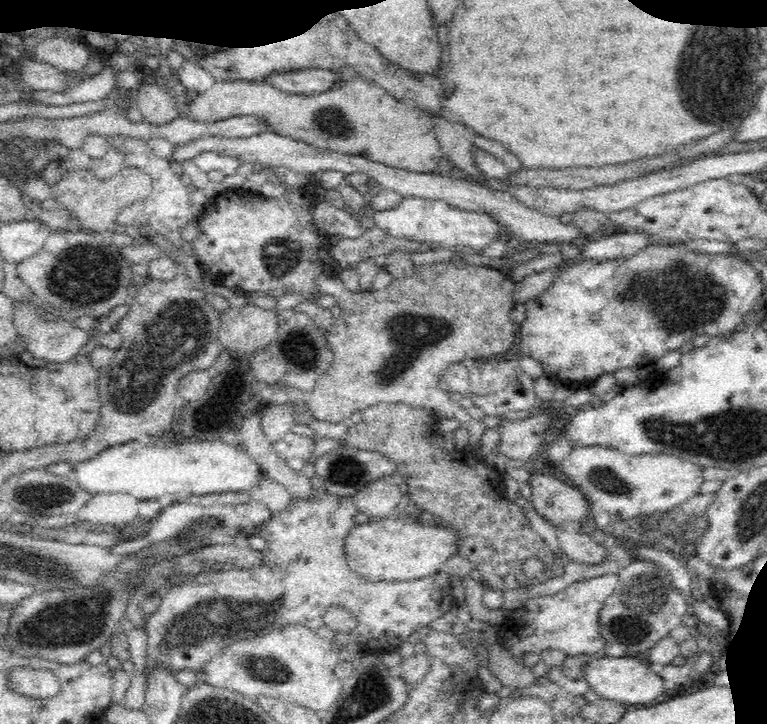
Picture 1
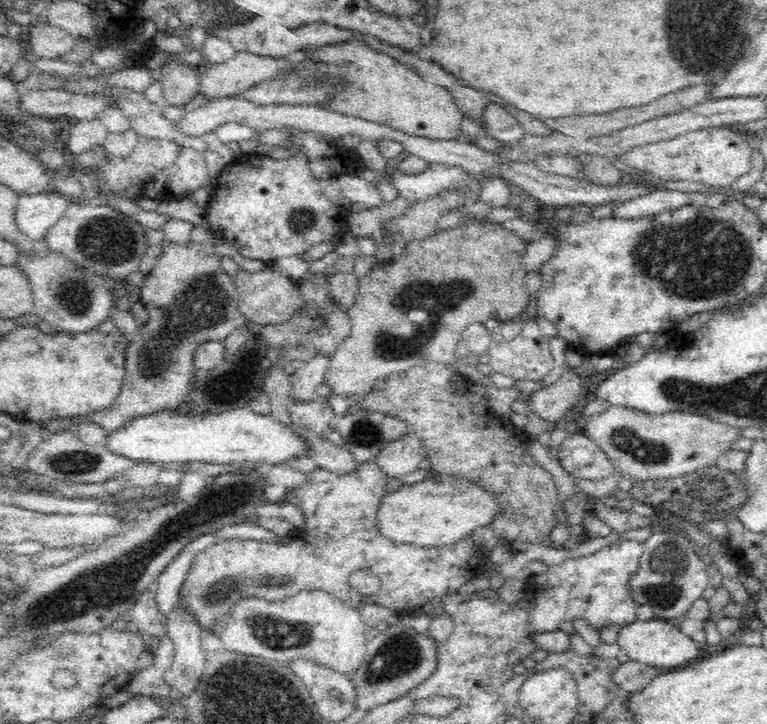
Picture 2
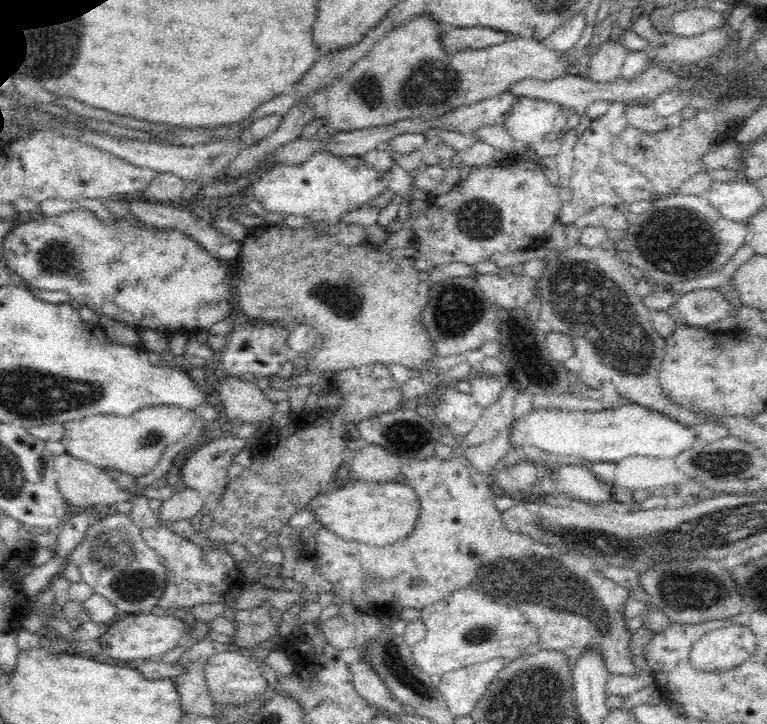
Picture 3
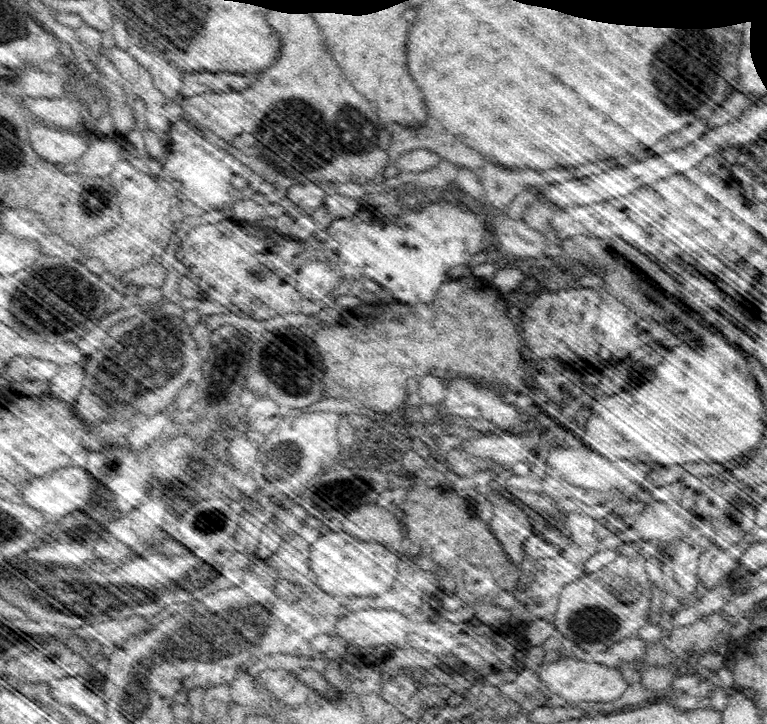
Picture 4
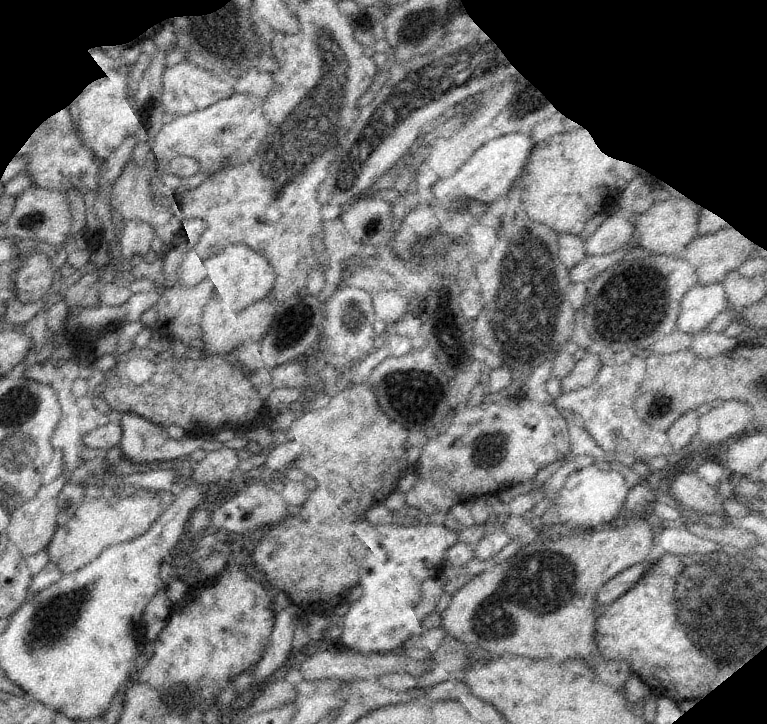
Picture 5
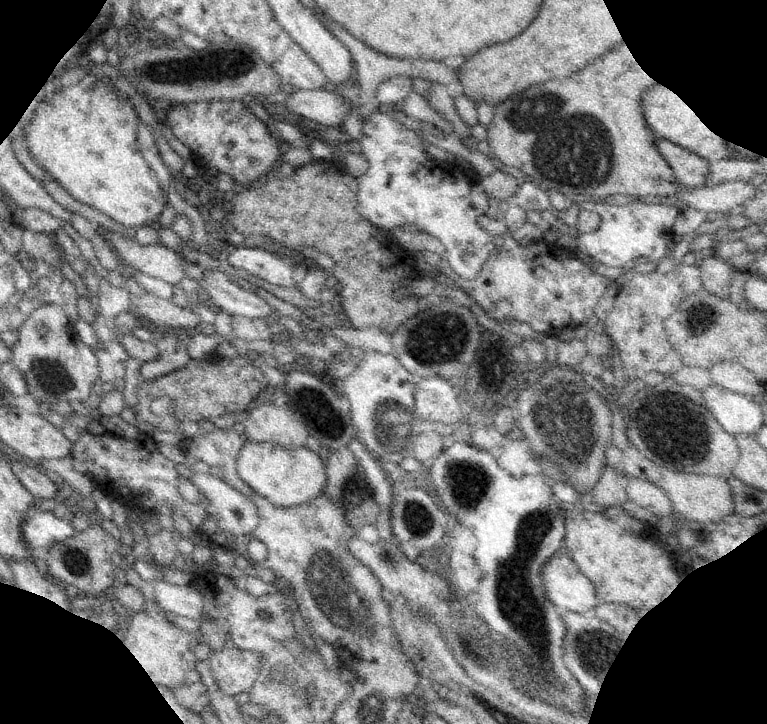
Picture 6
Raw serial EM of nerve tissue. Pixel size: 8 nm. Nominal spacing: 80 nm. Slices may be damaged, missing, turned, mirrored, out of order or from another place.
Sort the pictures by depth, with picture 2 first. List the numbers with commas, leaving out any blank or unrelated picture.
2, 1, 3, 5, 4, 6

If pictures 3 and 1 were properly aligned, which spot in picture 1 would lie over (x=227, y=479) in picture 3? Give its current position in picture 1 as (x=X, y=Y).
(x=530, y=521)

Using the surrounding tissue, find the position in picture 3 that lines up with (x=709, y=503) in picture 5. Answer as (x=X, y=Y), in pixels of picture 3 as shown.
(x=613, y=41)

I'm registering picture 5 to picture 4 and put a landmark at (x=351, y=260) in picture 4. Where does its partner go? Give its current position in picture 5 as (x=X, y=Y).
(x=421, y=517)

